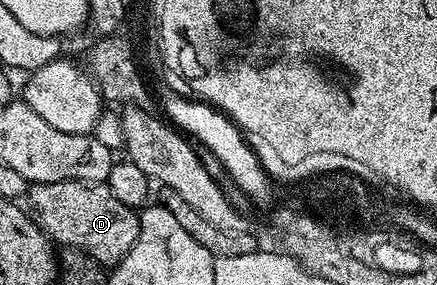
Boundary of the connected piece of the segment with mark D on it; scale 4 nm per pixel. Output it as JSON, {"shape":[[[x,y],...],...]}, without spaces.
{"shape":[[[87,181],[32,183],[26,194],[27,201],[27,208],[36,224],[57,246],[82,251],[99,265],[115,266],[138,239],[140,213],[114,199],[114,191],[110,191],[107,184]]]}

